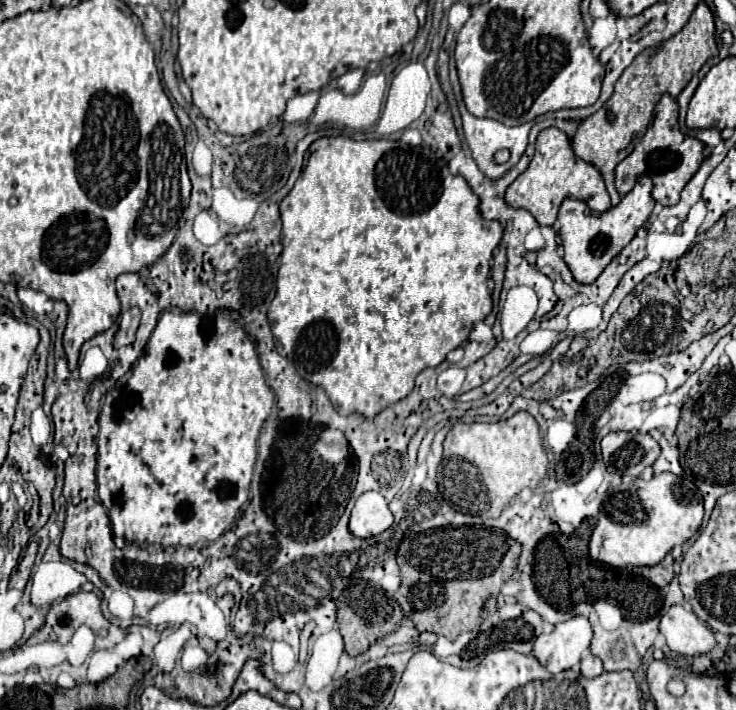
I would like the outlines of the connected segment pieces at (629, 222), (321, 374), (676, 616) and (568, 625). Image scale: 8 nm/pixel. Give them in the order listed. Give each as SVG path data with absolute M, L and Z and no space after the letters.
M641 177L637 185L625 197L621 197L621 203L605 213L591 211L583 201L575 201L575 199L565 199L561 203L557 217L557 225L559 225L557 233L563 245L563 261L571 269L573 279L577 283L581 285L593 283L603 273L603 269L611 263L611 259L617 257L619 251L631 243L631 239L637 235L637 229L643 227L643 223L653 211L655 201L651 197L651 189L653 189L651 179Z
M321 137L309 147L307 165L301 171L291 193L281 201L281 267L277 273L277 295L267 311L277 349L283 357L293 361L297 373L327 391L333 407L341 415L359 413L363 417L375 417L379 411L391 407L393 403L405 399L415 385L415 377L425 367L437 367L449 351L463 345L471 333L471 327L483 321L491 313L491 293L487 289L489 261L493 249L499 245L503 227L499 221L487 221L479 215L479 197L471 191L467 181L461 175L451 175L443 159L437 157L427 145L411 147L401 141L387 139L369 139L353 141L347 137Z
M673 605L667 615L663 615L659 629L669 649L685 657L697 657L715 647L713 631L689 607Z
M571 617L569 621L557 623L553 633L539 635L533 645L537 661L553 675L577 669L583 651L589 649L593 639L591 623L585 617Z

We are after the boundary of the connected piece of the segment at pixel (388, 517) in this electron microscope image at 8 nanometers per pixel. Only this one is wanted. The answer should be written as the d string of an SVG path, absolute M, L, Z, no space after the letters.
M367 491L357 499L349 519L349 531L355 537L367 539L383 533L391 525L393 525L393 515L381 493Z

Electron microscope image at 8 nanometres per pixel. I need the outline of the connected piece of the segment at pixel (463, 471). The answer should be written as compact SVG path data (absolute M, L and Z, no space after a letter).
M519 411L497 423L457 423L445 439L445 451L437 469L439 493L461 513L499 517L503 507L525 487L537 487L547 475L549 459L535 417Z

